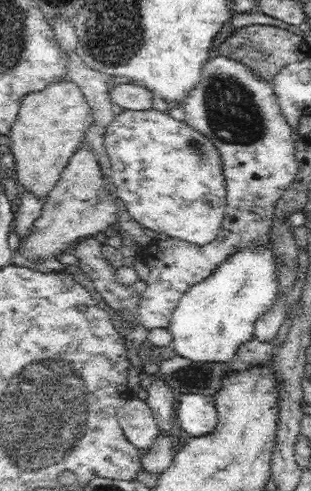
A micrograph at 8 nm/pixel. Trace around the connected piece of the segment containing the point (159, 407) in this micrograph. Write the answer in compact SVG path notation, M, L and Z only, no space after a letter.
M158 376L154 377L151 385L147 387L146 403L150 406L154 419L158 422L159 432L170 434L174 415L172 407L174 407L176 396L172 388Z

